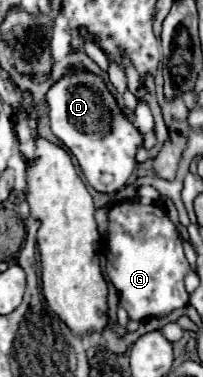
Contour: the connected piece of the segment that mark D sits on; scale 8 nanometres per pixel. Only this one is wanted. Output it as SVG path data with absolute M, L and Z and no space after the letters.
M73 72L61 78L47 94L49 126L63 146L77 158L85 180L97 190L113 194L127 186L135 166L133 158L143 142L137 128L119 112L113 94L95 74Z

